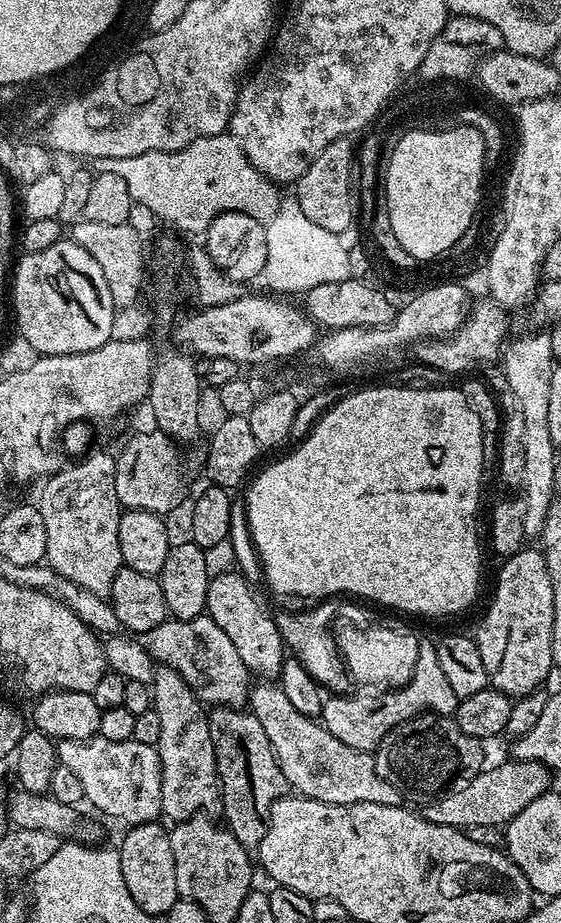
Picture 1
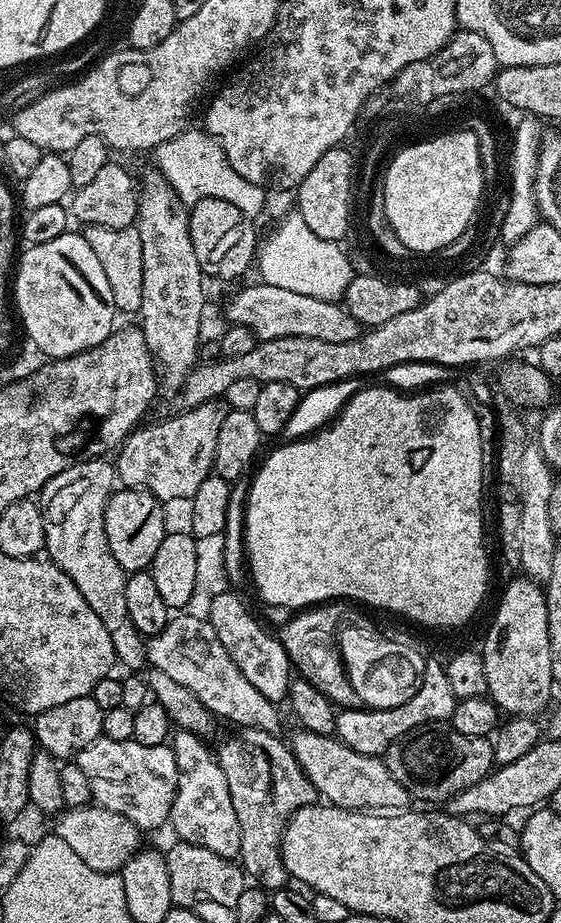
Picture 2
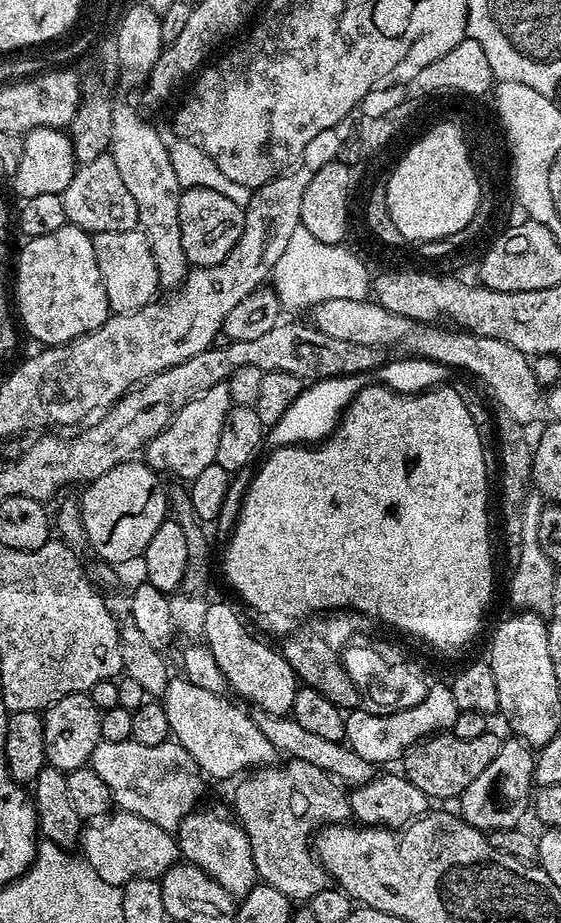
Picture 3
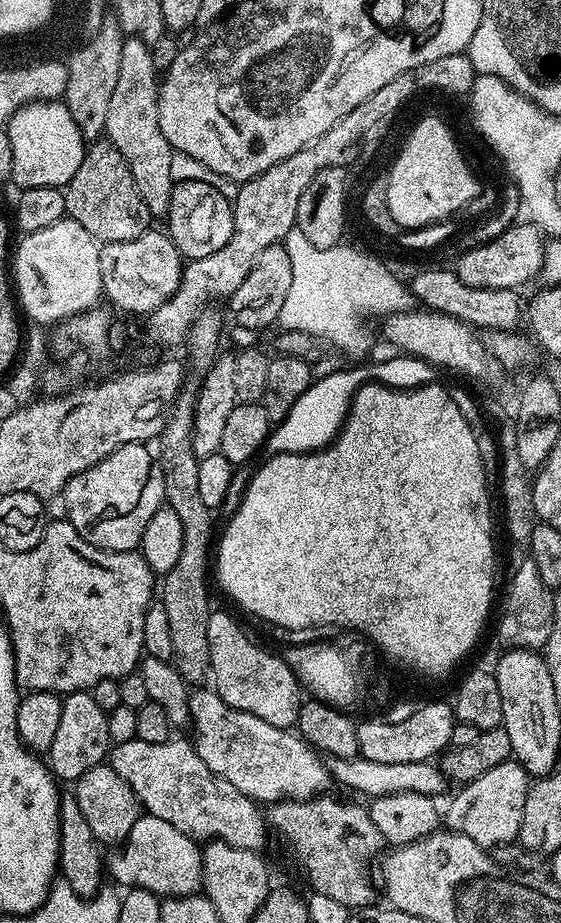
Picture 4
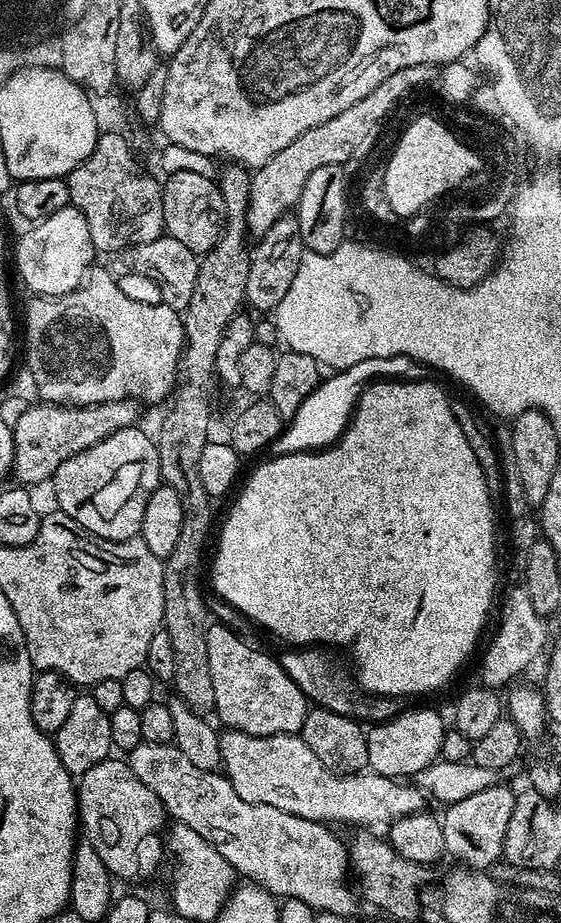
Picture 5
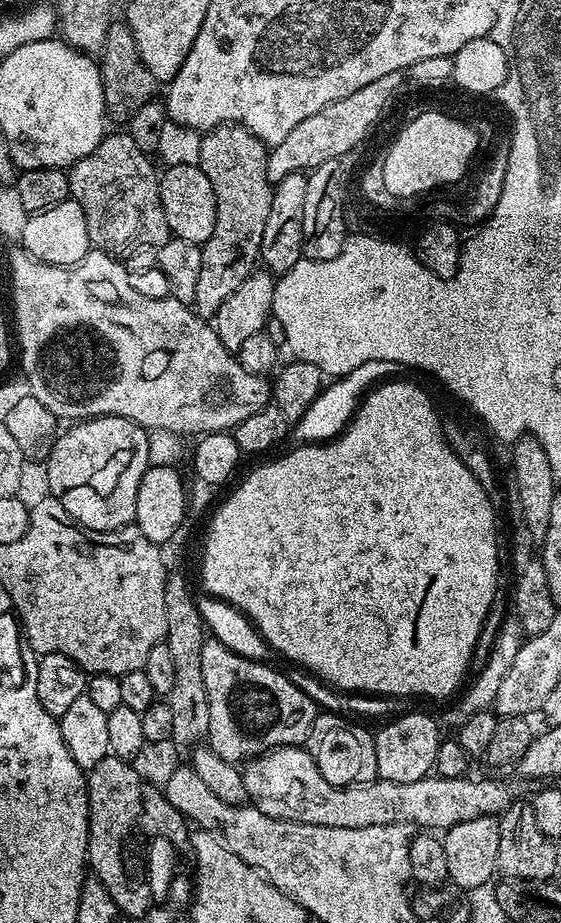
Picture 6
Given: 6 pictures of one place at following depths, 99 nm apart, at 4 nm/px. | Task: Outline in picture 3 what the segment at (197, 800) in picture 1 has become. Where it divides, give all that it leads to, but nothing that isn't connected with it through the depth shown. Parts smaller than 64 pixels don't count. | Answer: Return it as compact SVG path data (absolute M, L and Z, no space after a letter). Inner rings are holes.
M197 807L195 812L189 816L184 816L180 827L176 829L174 835L178 841L178 852L187 863L197 864L222 890L226 890L233 898L241 898L247 894L252 887L258 883L256 867L254 866L254 854L250 854L250 838L246 838L243 828L231 815L224 816L220 808Z

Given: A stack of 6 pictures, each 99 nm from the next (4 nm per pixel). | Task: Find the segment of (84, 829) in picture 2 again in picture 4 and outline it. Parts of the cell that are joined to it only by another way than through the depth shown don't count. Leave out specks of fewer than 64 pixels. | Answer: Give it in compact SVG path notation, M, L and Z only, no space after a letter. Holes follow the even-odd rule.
M141 814L138 822L130 826L130 834L124 840L124 843L113 847L106 856L106 872L109 877L112 876L118 883L124 884L125 889L141 888L150 890L154 895L167 898L169 896L194 896L201 891L204 883L204 858L202 848L192 837L182 834L178 826L170 826L163 818Z

